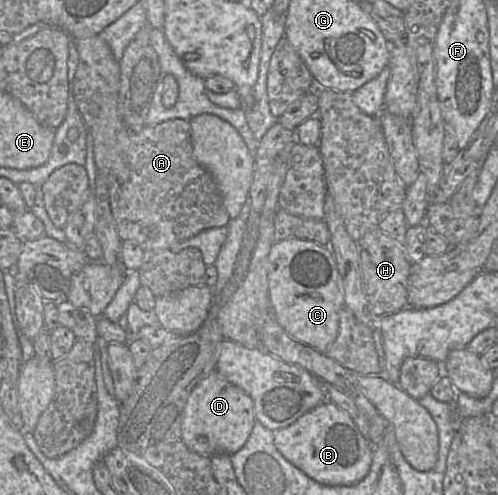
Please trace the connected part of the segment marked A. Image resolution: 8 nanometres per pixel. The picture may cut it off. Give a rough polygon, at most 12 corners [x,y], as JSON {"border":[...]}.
{"border":[[75,40],[73,82],[122,241],[169,249],[231,218],[188,120],[132,133],[120,64]]}

